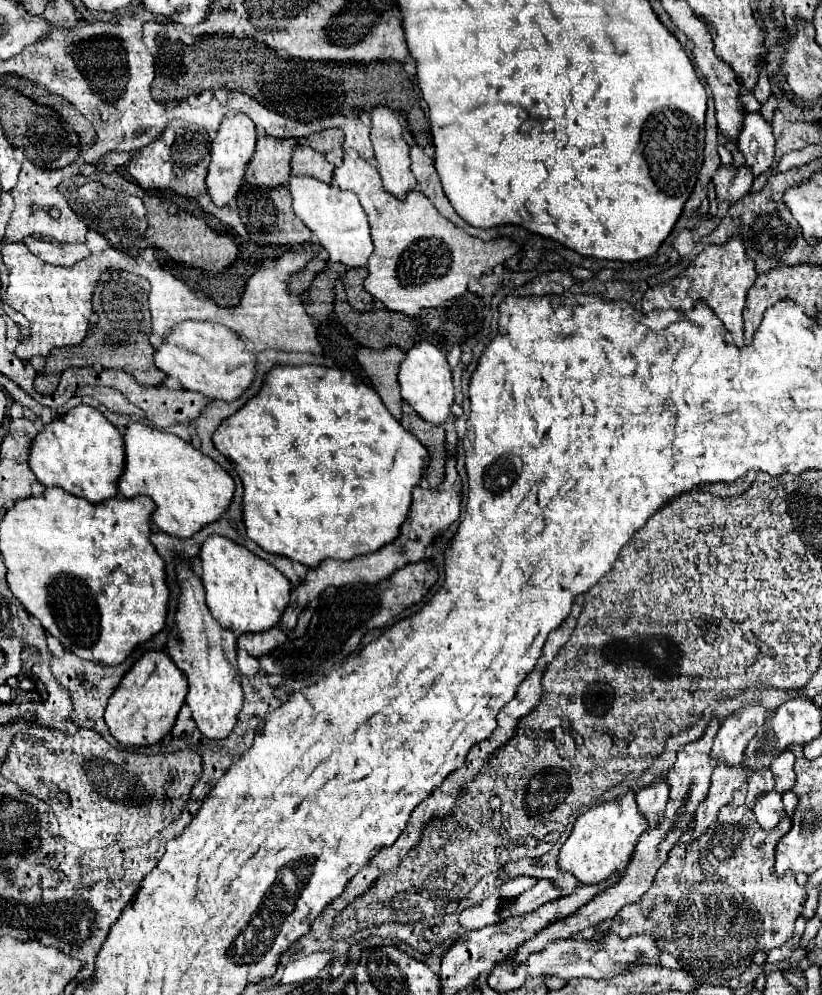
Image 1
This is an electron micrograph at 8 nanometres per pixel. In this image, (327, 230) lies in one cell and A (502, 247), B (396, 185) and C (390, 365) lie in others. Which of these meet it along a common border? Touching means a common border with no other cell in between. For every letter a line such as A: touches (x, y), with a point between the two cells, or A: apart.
A: touches (366, 217)
B: apart
C: apart

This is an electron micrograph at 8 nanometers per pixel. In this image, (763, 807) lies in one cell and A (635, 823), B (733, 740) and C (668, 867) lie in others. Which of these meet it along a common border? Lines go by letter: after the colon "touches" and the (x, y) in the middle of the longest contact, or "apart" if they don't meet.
A: apart
B: apart
C: touches (761, 826)

